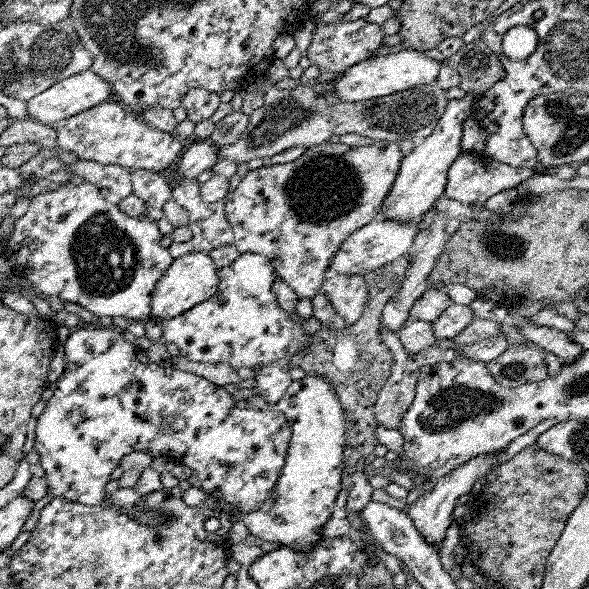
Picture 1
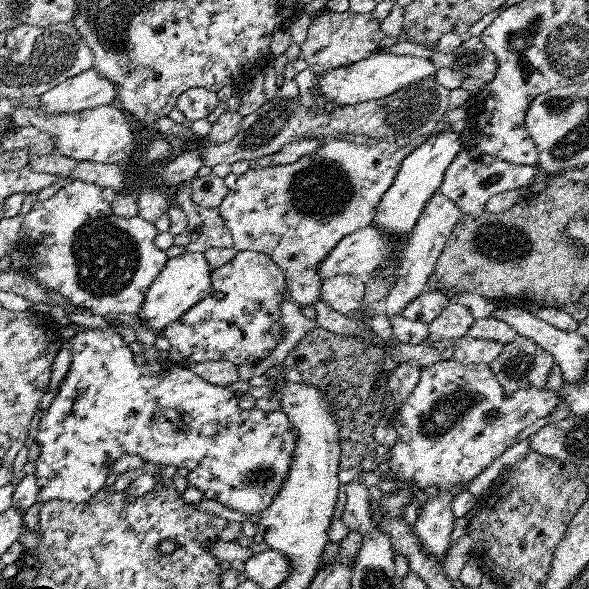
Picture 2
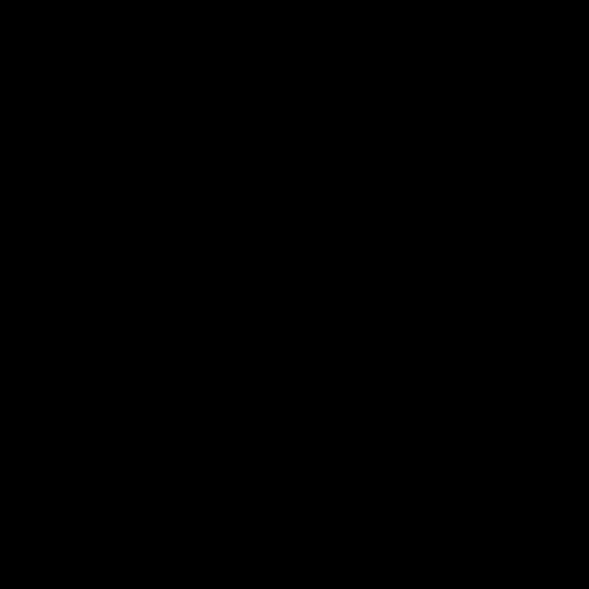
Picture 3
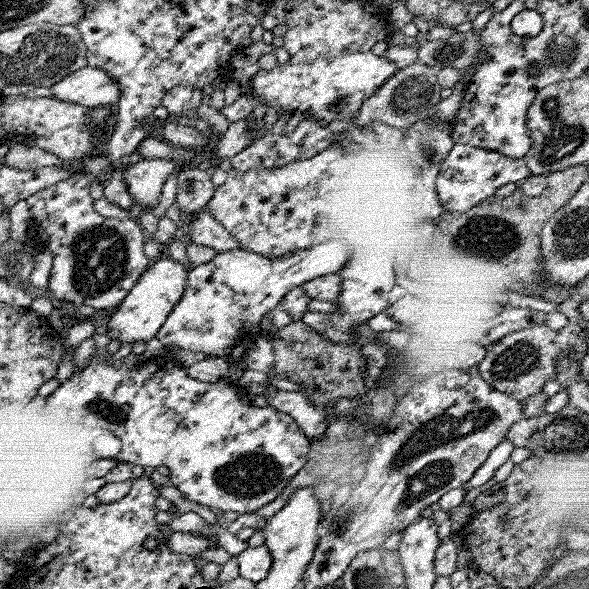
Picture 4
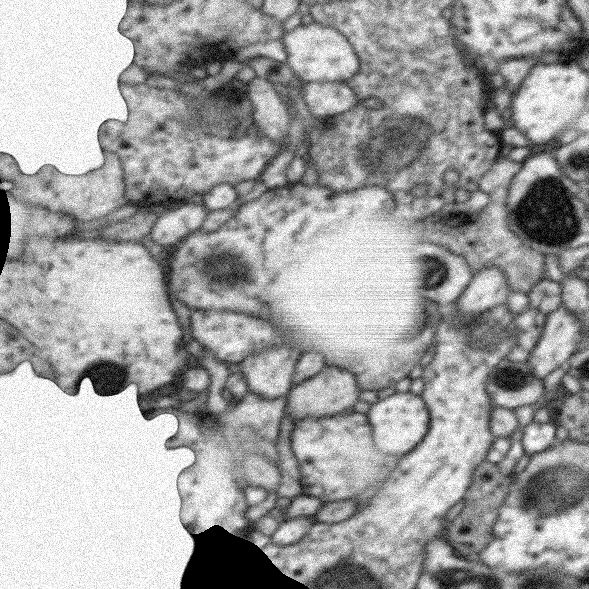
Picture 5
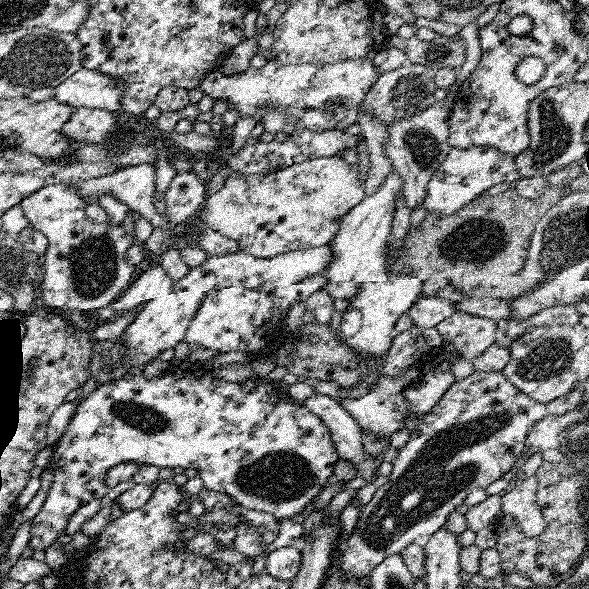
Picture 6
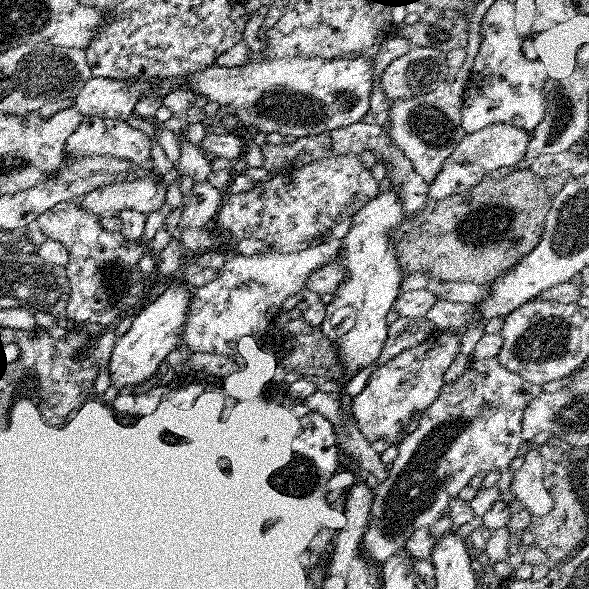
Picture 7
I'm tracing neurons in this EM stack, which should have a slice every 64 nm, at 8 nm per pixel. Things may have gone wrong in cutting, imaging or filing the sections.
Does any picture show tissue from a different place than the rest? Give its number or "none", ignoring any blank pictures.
5

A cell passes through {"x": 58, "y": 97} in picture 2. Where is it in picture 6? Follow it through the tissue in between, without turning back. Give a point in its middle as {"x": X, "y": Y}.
{"x": 87, "y": 89}

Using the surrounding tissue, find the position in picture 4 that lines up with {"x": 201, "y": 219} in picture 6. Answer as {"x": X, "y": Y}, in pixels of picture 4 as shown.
{"x": 207, "y": 216}

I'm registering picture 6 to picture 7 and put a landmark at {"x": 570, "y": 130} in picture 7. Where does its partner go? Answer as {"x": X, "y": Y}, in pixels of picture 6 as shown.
{"x": 558, "y": 154}

